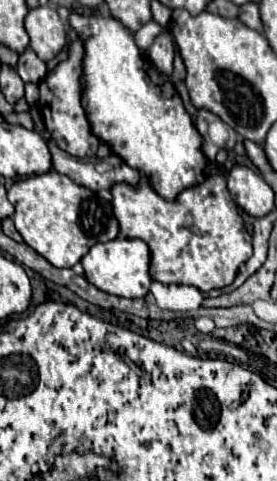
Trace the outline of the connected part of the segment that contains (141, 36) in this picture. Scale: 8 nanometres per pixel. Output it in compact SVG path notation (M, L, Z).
M150 21L146 25L142 25L138 31L136 31L136 43L140 47L140 51L146 51L150 47L150 43L156 39L158 31L162 31L162 25Z

